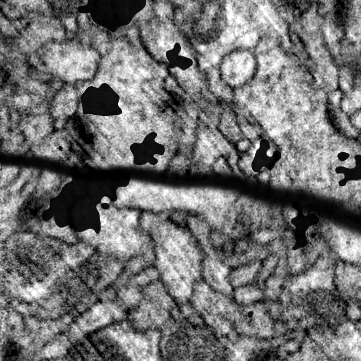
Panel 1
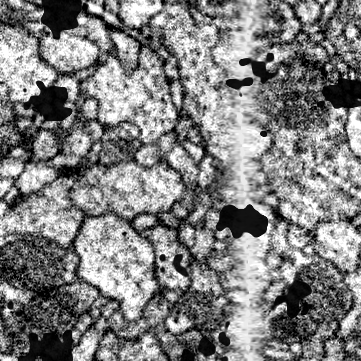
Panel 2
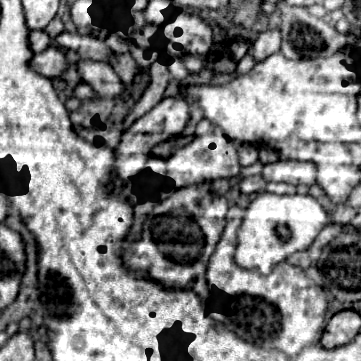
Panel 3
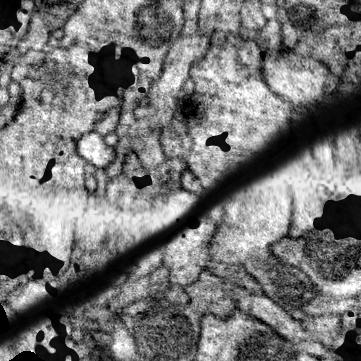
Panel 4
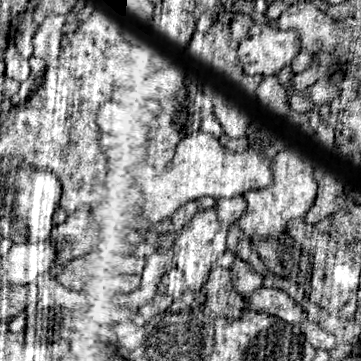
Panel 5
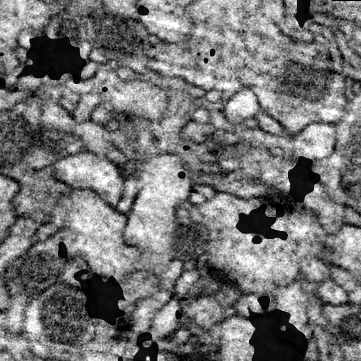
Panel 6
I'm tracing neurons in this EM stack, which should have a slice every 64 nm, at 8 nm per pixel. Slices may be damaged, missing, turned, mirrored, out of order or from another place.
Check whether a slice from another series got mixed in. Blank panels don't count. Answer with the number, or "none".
3

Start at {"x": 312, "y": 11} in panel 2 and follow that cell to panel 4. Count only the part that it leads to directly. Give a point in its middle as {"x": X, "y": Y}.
{"x": 38, "y": 35}

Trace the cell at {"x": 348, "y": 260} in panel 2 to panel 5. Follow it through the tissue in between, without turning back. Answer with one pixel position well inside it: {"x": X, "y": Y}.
{"x": 26, "y": 201}

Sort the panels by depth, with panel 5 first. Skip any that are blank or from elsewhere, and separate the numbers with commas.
5, 1, 4, 6, 2

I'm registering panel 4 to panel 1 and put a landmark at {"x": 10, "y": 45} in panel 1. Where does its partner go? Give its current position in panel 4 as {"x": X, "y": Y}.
{"x": 357, "y": 67}

